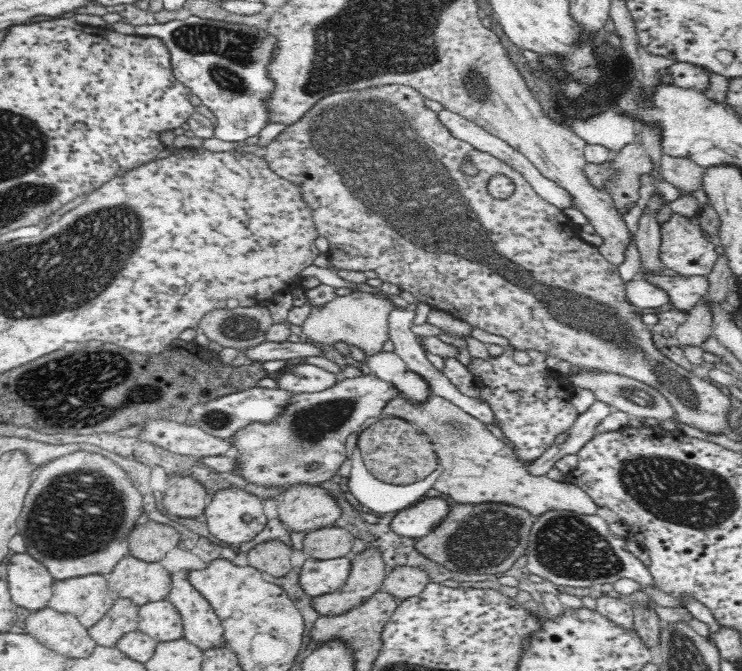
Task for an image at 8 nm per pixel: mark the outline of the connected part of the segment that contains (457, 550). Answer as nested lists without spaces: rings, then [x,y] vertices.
[[[458,503],[451,507],[448,516],[430,534],[416,539],[416,550],[452,572],[500,576],[525,554],[534,520],[536,517],[513,504]]]

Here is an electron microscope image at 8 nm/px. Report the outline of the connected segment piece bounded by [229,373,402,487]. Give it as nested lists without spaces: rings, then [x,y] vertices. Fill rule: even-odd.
[[[373,374],[346,378],[338,381],[334,386],[321,392],[294,393],[288,400],[288,406],[280,412],[279,417],[270,424],[252,422],[246,428],[238,430],[229,440],[235,453],[238,468],[234,472],[242,475],[248,482],[258,486],[288,487],[294,484],[316,484],[330,480],[336,475],[344,461],[347,460],[346,440],[351,434],[364,430],[364,424],[370,419],[382,414],[386,404],[402,393],[390,382],[384,382]]]

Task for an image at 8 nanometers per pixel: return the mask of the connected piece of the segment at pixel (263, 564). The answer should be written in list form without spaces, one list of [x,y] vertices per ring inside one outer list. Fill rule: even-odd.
[[[269,541],[257,544],[248,551],[250,565],[262,571],[267,577],[282,578],[292,570],[290,563],[291,547],[280,541]]]

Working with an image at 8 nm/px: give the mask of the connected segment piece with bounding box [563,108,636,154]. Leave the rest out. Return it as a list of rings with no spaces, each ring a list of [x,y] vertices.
[[[618,109],[608,110],[600,114],[594,114],[590,118],[571,119],[564,118],[563,123],[572,129],[580,138],[586,141],[586,144],[600,144],[610,148],[614,154],[626,146],[636,142],[636,119],[632,115],[620,113]]]

